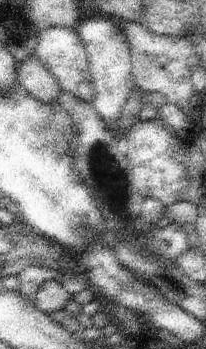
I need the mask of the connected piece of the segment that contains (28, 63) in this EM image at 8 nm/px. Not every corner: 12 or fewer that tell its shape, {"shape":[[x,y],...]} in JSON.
{"shape":[[35,52],[17,67],[19,84],[54,103],[62,90]]}

